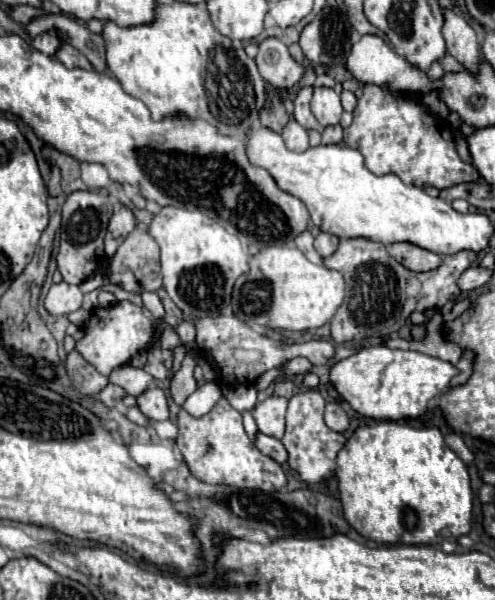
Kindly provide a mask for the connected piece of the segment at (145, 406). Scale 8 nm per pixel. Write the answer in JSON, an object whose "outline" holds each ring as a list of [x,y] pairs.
{"outline":[[[150,386],[136,400],[138,400],[140,412],[148,420],[152,420],[152,422],[156,422],[156,420],[168,420],[168,402],[166,402],[166,396],[164,396],[164,392],[160,388]]]}

